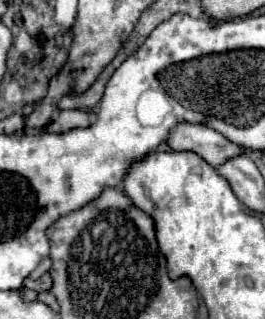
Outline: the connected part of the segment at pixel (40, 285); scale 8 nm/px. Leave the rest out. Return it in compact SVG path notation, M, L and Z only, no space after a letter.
M46 273L46 275L42 275L42 277L40 277L40 279L36 279L36 281L26 279L26 281L24 281L24 287L34 289L36 293L44 293L44 291L48 291L48 289L52 287L52 281L50 281L50 275Z

